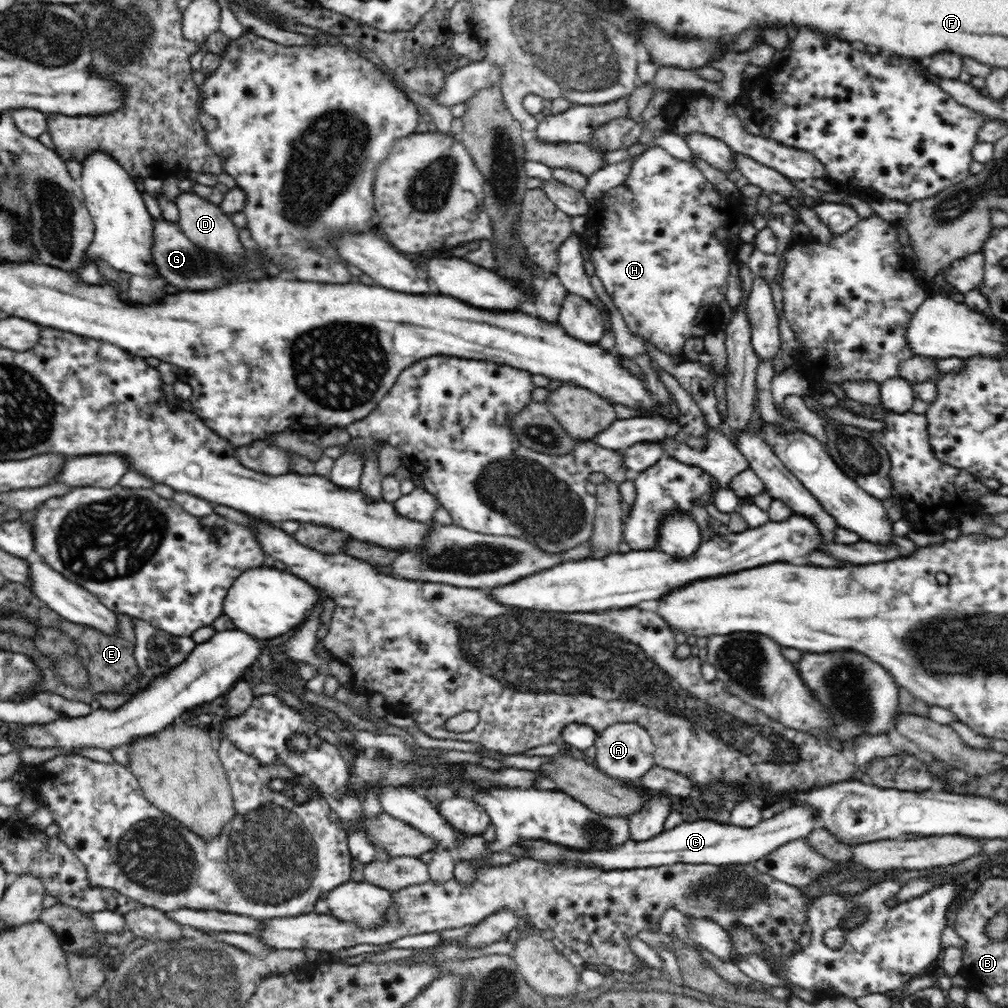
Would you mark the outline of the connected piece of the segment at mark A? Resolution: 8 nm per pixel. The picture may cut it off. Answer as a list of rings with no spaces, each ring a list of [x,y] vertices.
[[[617,723],[608,726],[597,735],[595,741],[596,764],[604,775],[610,779],[624,782],[626,786],[636,787],[640,778],[655,765],[656,747],[653,739],[646,729],[635,723]]]

